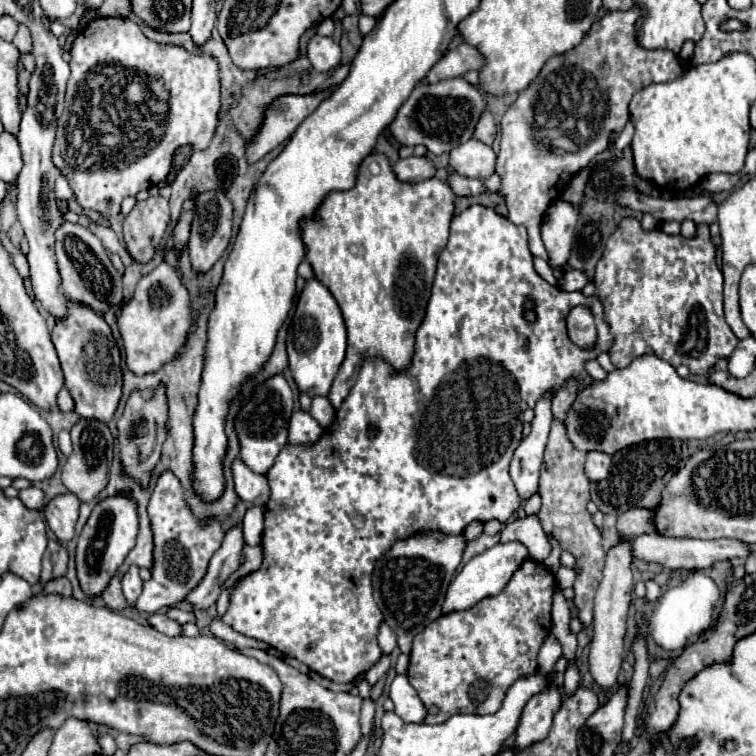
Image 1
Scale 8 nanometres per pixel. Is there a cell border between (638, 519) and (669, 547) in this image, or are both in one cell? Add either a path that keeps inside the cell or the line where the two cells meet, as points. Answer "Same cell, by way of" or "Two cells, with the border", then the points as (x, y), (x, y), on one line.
Two cells, with the border (632, 543), (633, 541), (635, 541), (635, 539), (639, 539), (640, 536), (643, 536), (644, 534), (651, 534), (655, 531)

